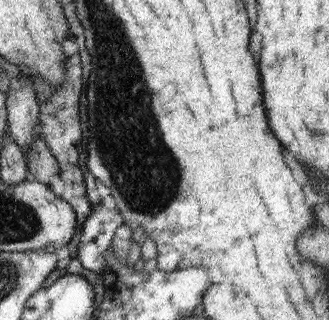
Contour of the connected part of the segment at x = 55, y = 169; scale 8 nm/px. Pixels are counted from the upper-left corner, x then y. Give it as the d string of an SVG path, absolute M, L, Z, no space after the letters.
M39 131L34 137L36 137L36 140L32 142L30 150L26 150L25 153L29 176L34 177L38 182L49 185L52 178L60 174L60 165L47 147L41 132Z

